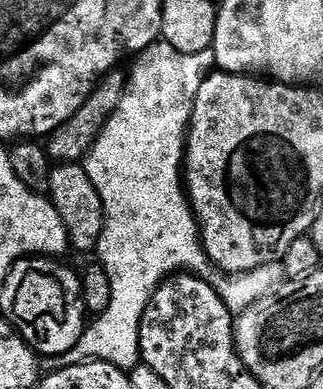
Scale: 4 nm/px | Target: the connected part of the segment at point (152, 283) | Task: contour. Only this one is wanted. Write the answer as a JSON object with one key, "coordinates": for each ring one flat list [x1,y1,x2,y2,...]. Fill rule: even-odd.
{"coordinates":[[158,40,148,46,142,54,136,55,133,64,133,71,130,69,127,74,129,83,125,95,123,100,119,100,115,116,111,116,111,120,103,128,99,140,95,142,83,163,87,176,91,176,91,182,95,184,103,200,105,209,105,227,95,254,96,257,101,257,98,258,99,264,111,280,111,304,107,304,107,312,96,315,91,324,86,325,75,348,71,348,65,354,54,354,44,359,44,369,49,372,62,370,68,366,78,366,80,362,92,361,106,362,126,372,133,371,142,361,139,332,143,312,153,298,153,293,172,275,188,272,208,280,234,315,243,313,247,308,251,308,251,304,263,300,263,296,280,288,281,283,287,278,281,262,260,266,248,274,226,276,224,273,215,272,215,267,209,261,205,246,201,242,201,228,197,225,197,215,193,213,187,187,183,181,183,167,185,140,189,136,189,121,195,108,195,96,199,96,203,80,214,73,217,66,217,57,212,50,188,54,171,48,171,44,164,40]]}

